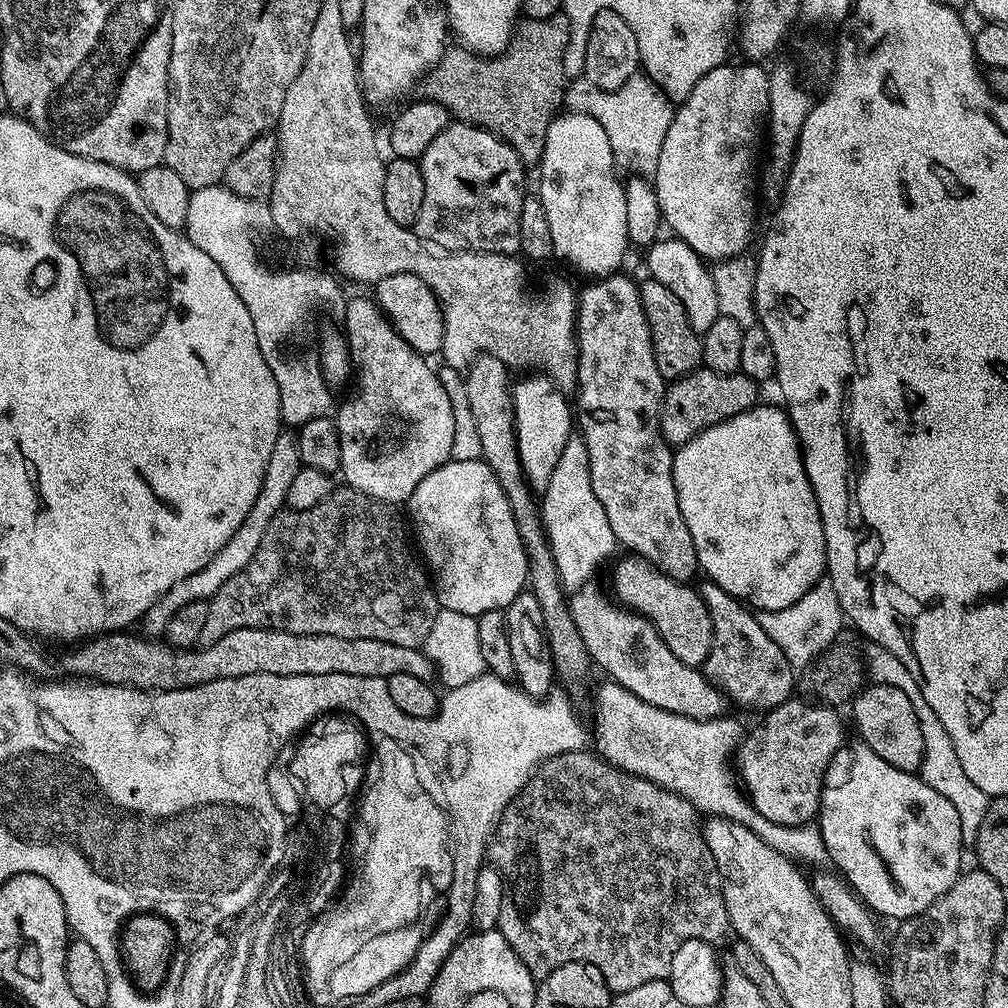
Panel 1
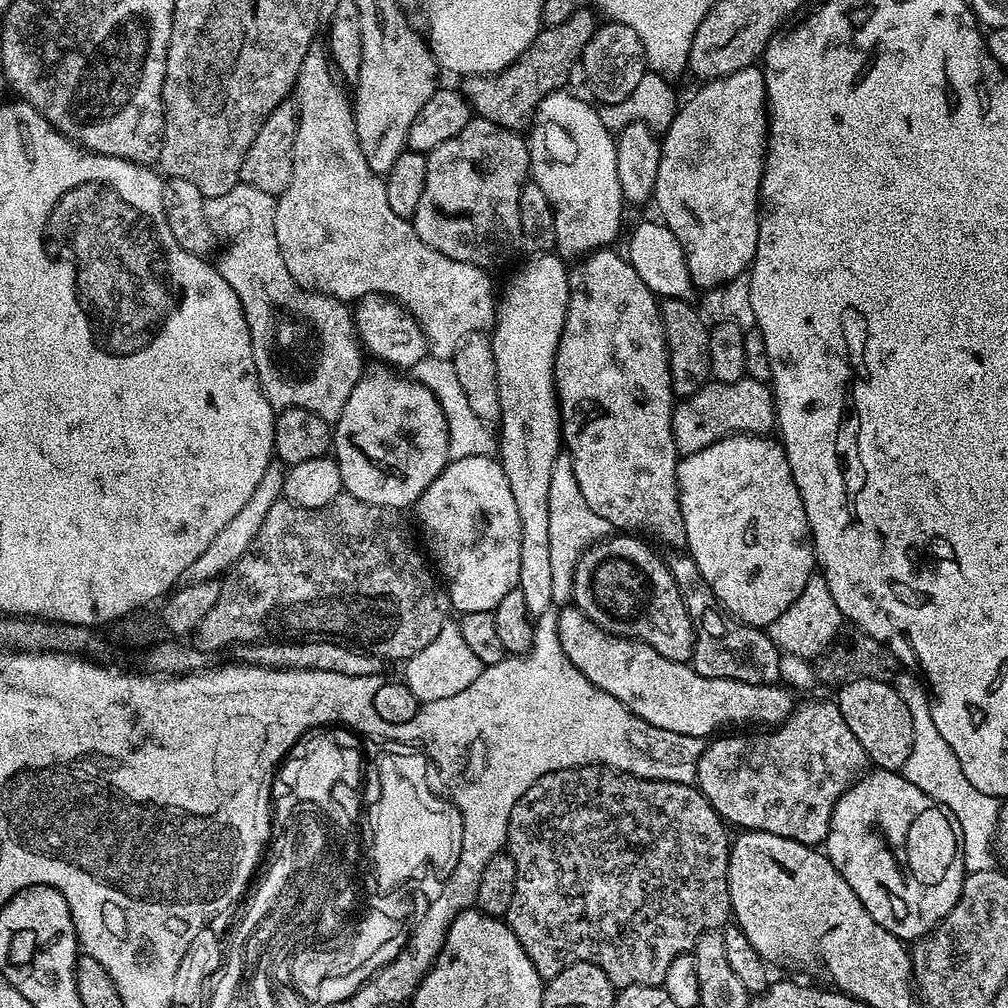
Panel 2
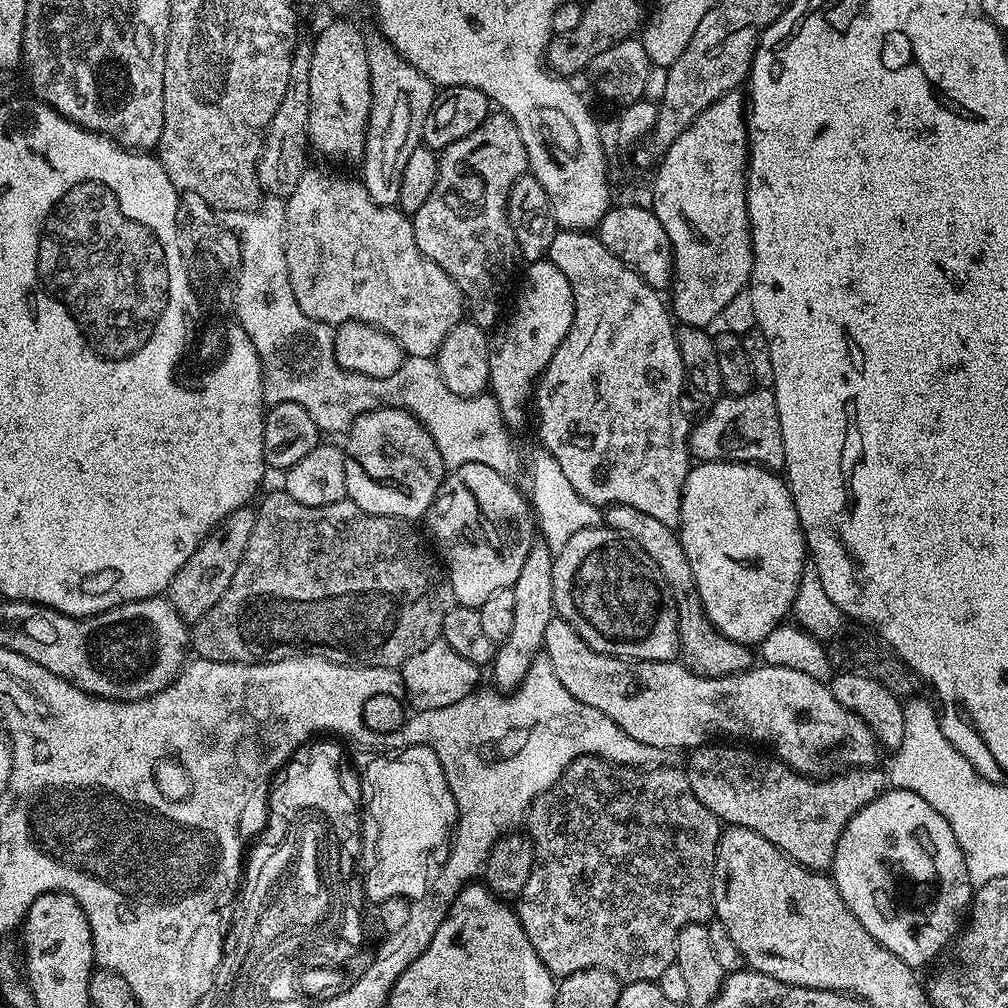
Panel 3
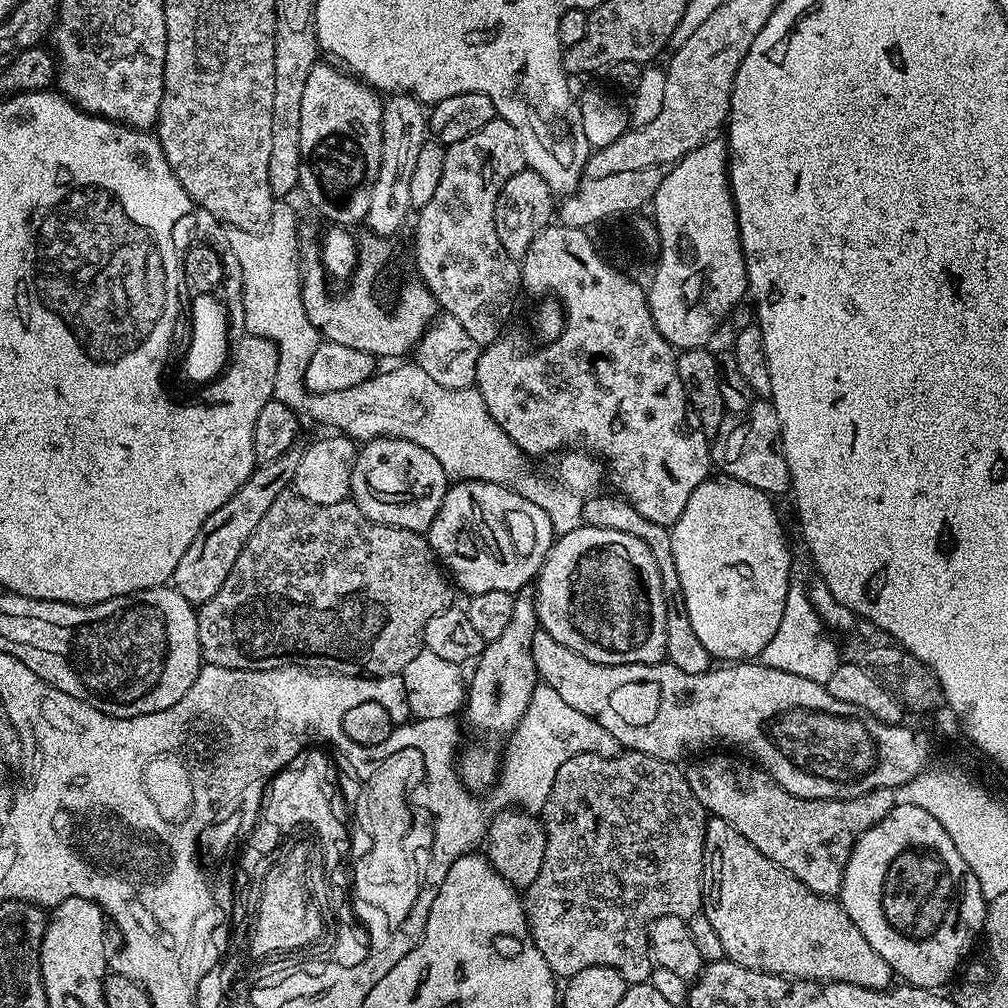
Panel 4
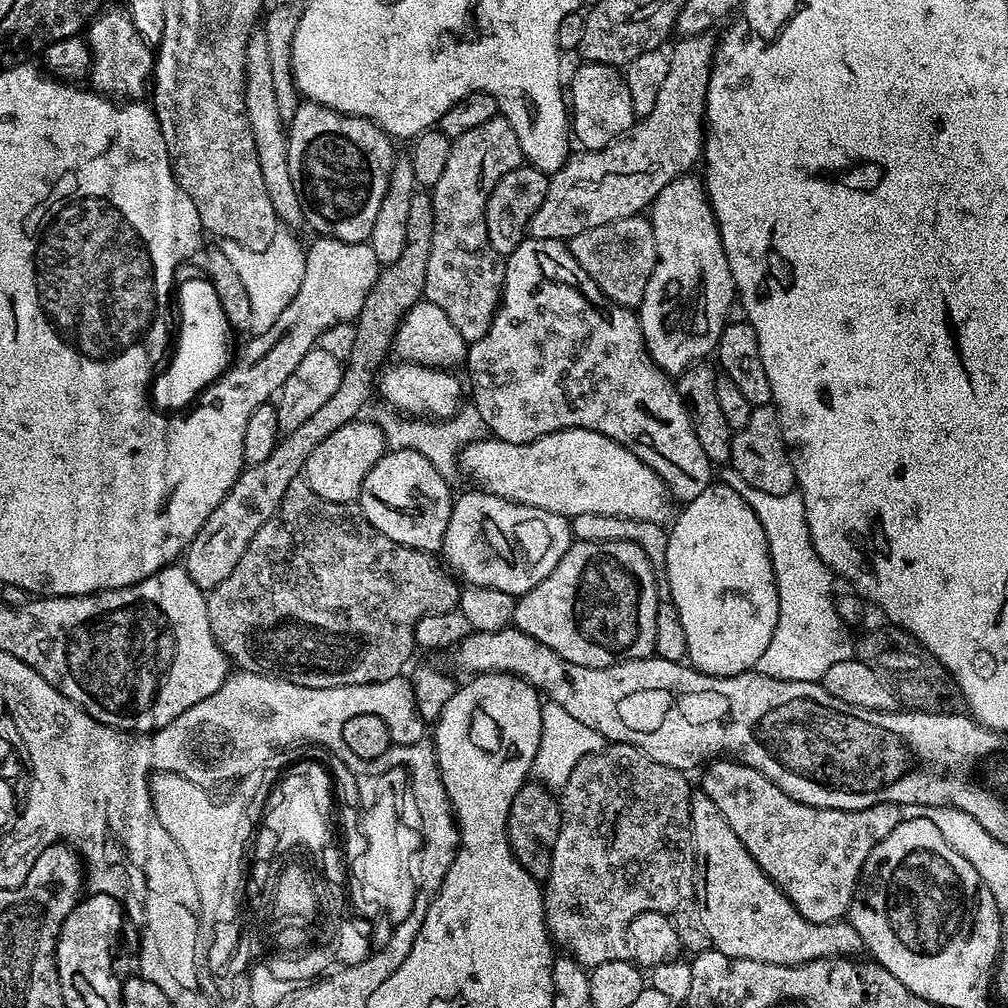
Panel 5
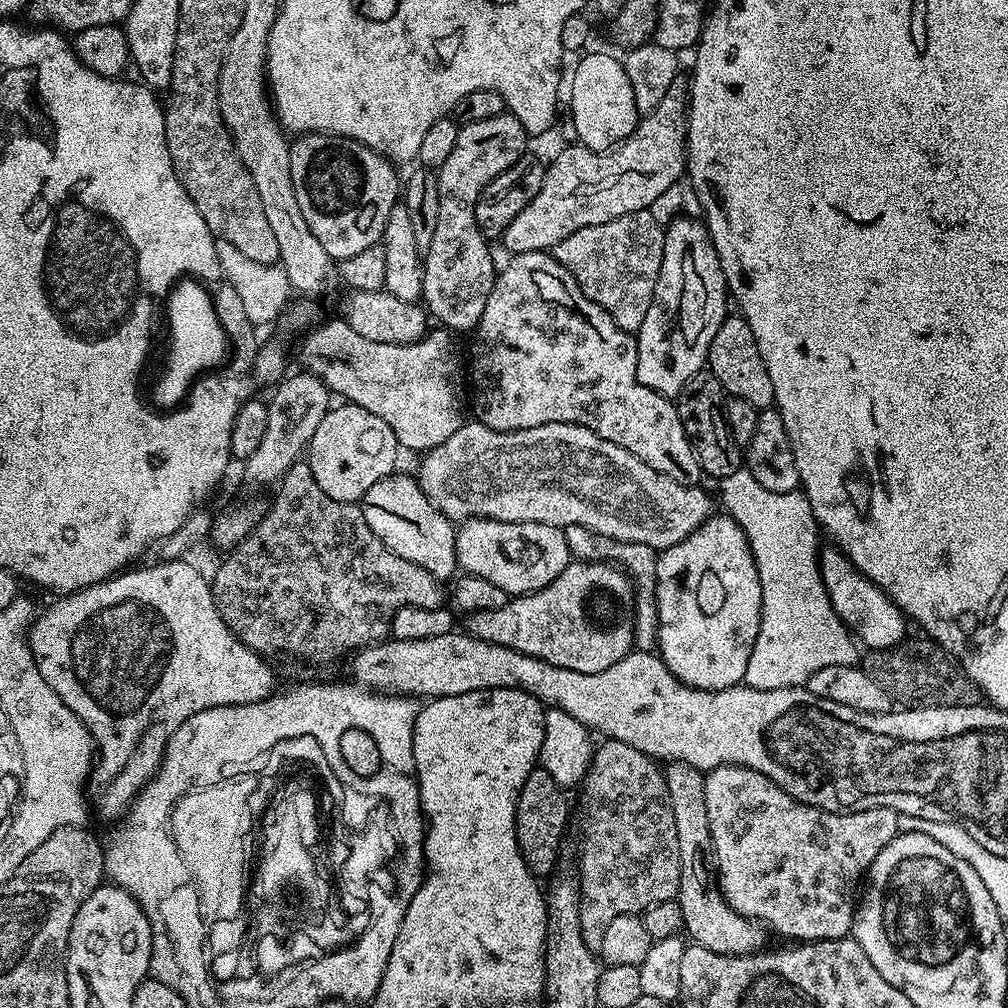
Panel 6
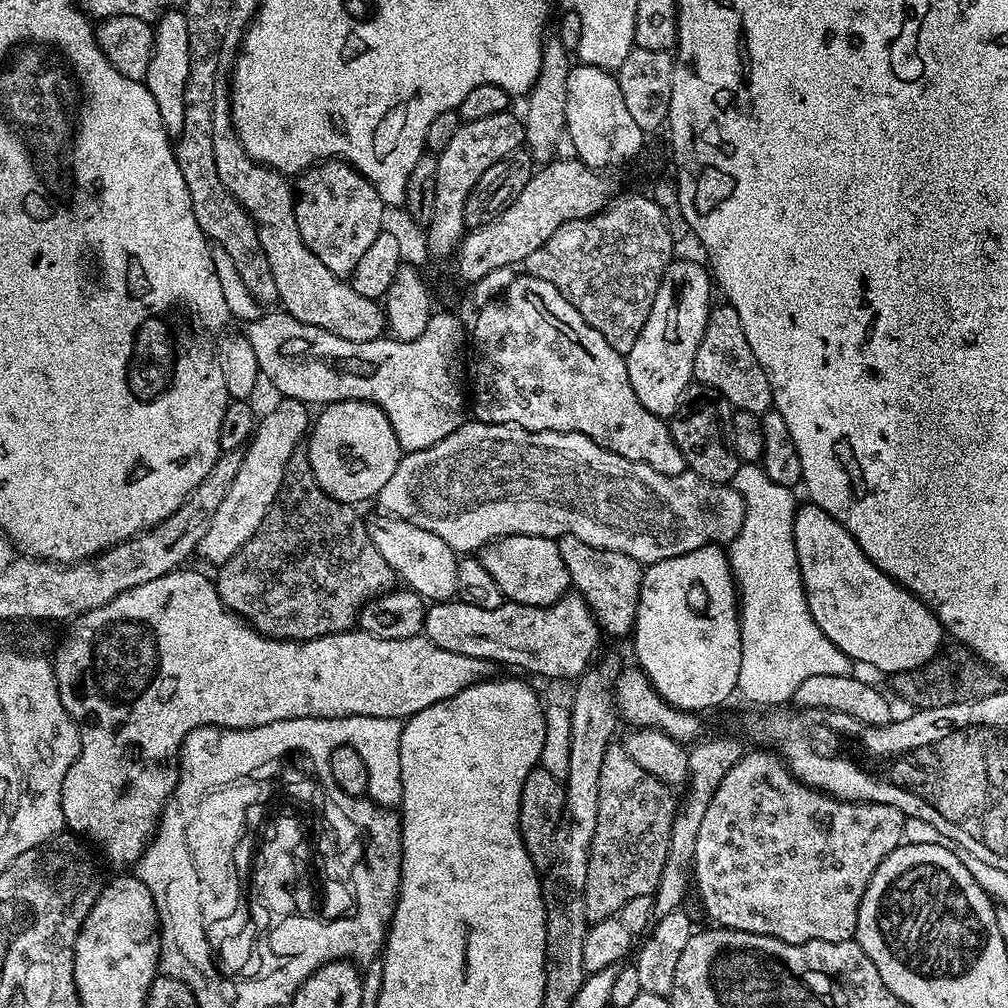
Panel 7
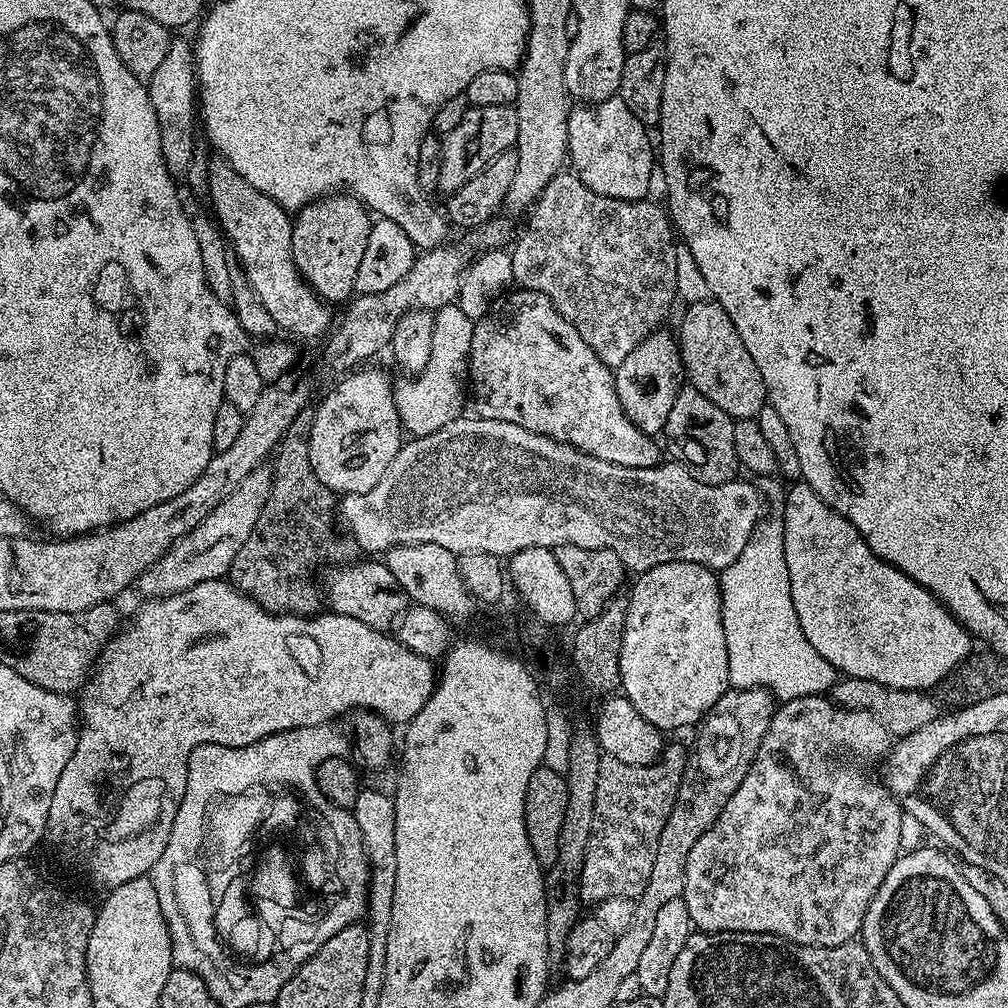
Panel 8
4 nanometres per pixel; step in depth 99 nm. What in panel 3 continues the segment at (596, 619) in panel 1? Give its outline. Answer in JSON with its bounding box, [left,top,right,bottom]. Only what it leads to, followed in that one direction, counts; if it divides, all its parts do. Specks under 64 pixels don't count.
[542,618,882,778]

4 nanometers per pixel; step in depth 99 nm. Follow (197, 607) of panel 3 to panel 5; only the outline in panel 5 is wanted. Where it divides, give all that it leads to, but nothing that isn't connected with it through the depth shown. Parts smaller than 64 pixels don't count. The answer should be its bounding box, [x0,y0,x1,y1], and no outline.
[182,190,434,590]

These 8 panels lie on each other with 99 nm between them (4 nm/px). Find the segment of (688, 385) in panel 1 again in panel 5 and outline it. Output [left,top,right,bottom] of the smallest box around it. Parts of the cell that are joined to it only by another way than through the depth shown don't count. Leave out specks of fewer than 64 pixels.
[730,406,796,494]

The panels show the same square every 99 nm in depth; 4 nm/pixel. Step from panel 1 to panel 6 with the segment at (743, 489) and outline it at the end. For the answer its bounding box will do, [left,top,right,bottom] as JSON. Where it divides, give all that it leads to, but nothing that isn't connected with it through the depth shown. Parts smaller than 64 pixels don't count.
[656,514,762,690]

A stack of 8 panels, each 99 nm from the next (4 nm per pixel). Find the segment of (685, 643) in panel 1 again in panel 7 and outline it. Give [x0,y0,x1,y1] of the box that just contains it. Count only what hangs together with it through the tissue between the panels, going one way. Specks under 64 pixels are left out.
[423,594,602,680]

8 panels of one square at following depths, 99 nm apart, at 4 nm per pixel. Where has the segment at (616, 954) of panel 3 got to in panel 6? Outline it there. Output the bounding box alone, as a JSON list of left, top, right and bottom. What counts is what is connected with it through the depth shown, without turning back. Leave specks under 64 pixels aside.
[580,739,680,950]

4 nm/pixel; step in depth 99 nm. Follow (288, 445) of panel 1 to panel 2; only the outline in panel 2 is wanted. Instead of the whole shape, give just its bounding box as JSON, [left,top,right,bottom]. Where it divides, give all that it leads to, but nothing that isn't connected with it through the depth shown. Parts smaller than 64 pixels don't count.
[180,462,286,585]

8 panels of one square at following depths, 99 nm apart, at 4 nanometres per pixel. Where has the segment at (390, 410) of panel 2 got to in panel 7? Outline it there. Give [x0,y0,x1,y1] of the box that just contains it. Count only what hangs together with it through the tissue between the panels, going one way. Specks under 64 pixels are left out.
[368,514,458,602]

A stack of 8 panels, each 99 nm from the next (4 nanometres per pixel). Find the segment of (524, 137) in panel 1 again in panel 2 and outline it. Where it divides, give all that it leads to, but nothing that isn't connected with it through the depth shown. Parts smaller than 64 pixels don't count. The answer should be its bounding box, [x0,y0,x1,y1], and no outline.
[463,6,598,129]

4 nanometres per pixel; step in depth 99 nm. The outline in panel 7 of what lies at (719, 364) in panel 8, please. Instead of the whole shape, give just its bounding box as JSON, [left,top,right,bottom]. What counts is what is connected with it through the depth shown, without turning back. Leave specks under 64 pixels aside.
[692,303,773,414]

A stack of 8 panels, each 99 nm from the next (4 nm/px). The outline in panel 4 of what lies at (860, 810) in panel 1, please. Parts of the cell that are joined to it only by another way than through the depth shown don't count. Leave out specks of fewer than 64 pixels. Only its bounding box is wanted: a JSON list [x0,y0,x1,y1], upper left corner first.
[838,804,989,990]

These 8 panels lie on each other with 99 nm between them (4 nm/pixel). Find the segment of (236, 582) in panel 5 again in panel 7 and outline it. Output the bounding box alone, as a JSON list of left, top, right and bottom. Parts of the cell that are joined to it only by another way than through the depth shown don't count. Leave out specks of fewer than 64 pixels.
[214,450,398,640]

